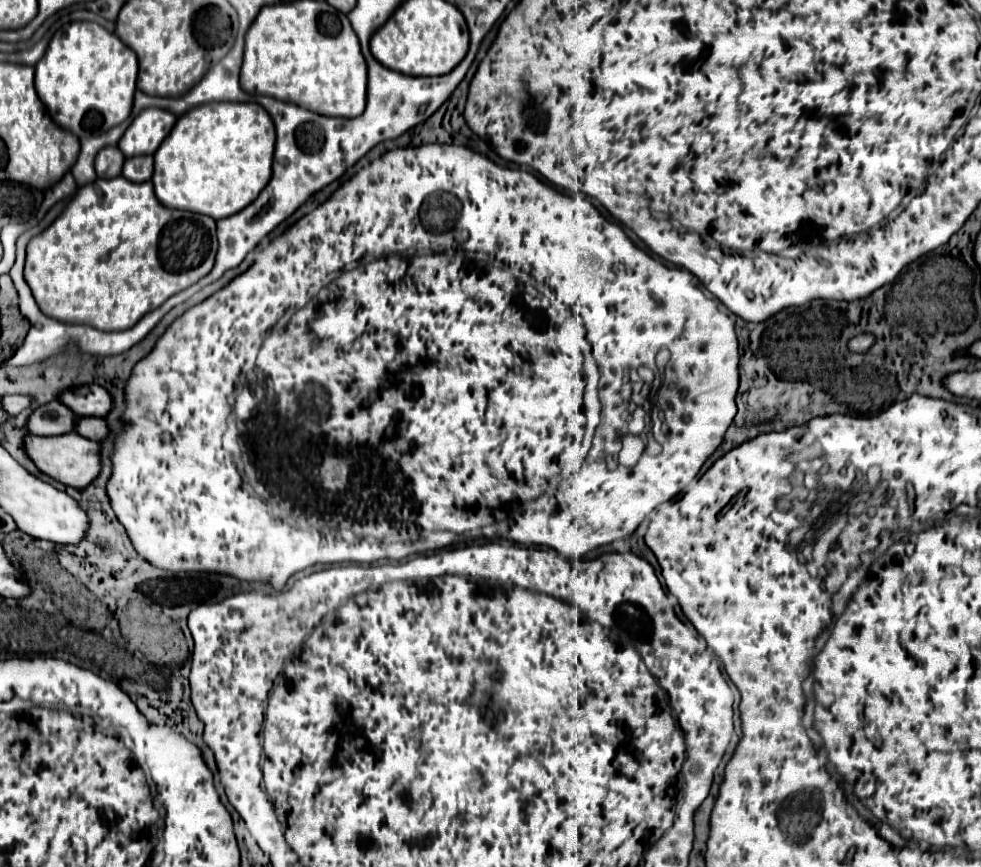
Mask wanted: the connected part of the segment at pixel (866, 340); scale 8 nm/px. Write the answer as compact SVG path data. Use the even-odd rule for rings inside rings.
M857 335L857 337L849 339L849 351L853 351L853 353L865 353L871 345L873 345L871 335Z

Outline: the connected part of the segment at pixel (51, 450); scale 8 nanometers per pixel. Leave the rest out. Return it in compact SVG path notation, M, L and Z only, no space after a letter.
M67 433L57 437L29 435L25 437L25 447L29 457L37 463L37 467L45 475L61 481L63 485L85 489L85 485L91 485L101 473L101 445L97 441L89 441L87 437L81 437L79 433Z

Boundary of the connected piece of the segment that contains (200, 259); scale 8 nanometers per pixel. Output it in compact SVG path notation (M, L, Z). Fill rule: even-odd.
M125 177L95 179L79 187L63 213L29 241L25 281L37 305L49 317L65 323L93 325L101 331L123 331L133 327L145 313L161 307L175 293L205 277L213 269L215 253L215 219L187 211L175 211L173 217L173 211L157 201L151 181L133 183L125 181Z

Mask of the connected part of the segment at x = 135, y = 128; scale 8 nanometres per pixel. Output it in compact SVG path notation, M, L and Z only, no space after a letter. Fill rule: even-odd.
M149 107L133 119L133 123L119 141L119 149L123 151L125 157L153 155L161 141L171 133L175 121L177 115L165 109Z

